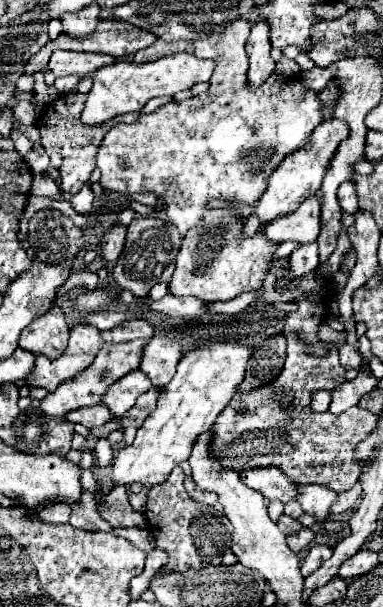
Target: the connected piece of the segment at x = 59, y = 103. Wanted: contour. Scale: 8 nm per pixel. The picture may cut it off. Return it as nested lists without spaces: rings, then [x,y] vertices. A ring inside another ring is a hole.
[[[74,92],[74,94],[62,94],[56,98],[52,104],[48,104],[38,118],[38,130],[40,130],[40,142],[48,154],[58,152],[62,156],[62,166],[60,166],[60,178],[62,178],[62,192],[70,192],[72,196],[78,194],[78,190],[88,182],[88,176],[96,168],[96,146],[100,146],[102,138],[111,127],[118,123],[134,123],[140,117],[139,112],[128,113],[114,118],[104,124],[88,126],[82,124],[80,112],[84,108],[86,94]]]

